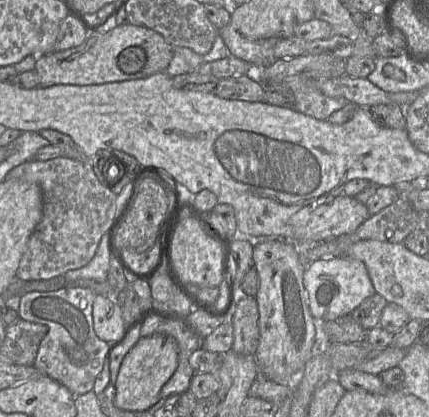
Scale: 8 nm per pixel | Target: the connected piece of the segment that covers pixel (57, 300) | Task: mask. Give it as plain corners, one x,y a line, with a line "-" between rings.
70,286
56,291
33,291
20,297
19,318
47,328
38,348
35,368
67,387
74,396
93,391
95,379
111,348
111,343
100,339
93,328
95,297
88,288

